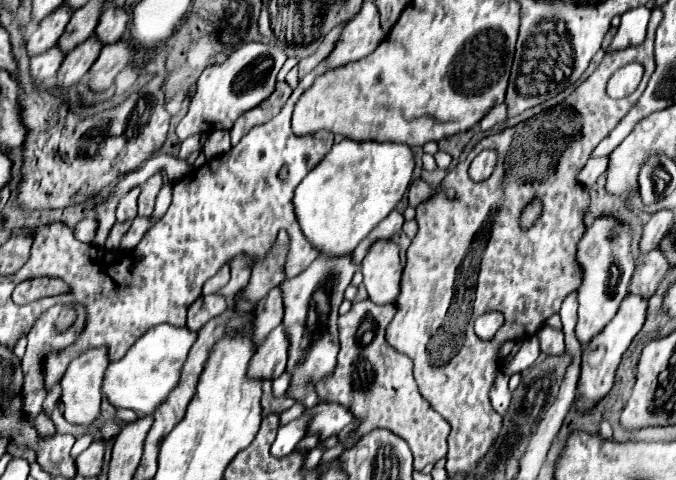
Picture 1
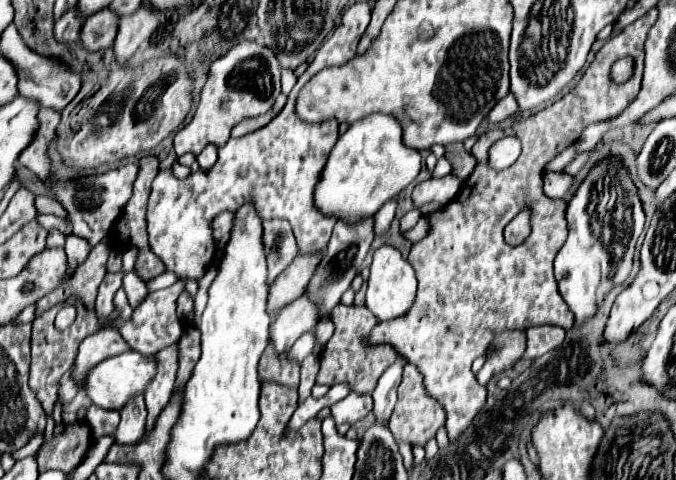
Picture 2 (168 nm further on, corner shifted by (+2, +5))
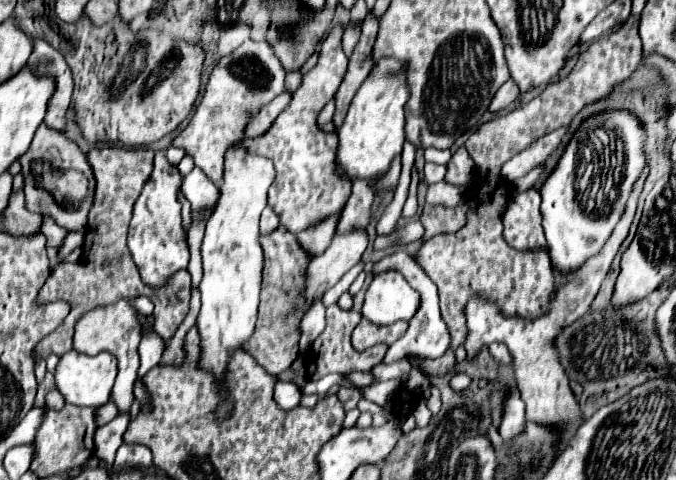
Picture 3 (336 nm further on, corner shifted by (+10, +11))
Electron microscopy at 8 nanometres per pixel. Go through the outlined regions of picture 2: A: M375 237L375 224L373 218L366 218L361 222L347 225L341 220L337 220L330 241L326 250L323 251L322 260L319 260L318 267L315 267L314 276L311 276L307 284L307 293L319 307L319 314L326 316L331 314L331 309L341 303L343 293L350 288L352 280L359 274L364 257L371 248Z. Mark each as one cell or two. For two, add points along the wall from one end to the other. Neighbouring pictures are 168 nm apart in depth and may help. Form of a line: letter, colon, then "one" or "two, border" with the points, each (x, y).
A: one

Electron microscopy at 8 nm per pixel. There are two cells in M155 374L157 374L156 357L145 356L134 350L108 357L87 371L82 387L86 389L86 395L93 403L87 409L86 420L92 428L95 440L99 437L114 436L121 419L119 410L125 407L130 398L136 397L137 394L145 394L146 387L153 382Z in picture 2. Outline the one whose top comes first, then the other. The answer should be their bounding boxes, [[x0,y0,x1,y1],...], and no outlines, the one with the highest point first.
[[82,350,157,411],[86,405,120,440]]

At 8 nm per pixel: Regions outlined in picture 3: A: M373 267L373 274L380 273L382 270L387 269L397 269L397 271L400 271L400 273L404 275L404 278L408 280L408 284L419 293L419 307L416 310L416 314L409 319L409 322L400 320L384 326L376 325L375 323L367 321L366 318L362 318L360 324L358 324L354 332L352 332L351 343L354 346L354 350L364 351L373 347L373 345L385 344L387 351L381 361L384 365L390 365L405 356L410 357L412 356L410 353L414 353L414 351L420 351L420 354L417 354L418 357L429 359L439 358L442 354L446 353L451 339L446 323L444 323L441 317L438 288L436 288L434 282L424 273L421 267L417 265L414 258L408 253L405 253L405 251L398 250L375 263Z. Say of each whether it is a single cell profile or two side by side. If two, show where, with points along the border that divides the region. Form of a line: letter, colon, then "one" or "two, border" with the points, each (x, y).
A: two, border (409, 322), (405, 331), (387, 346)

